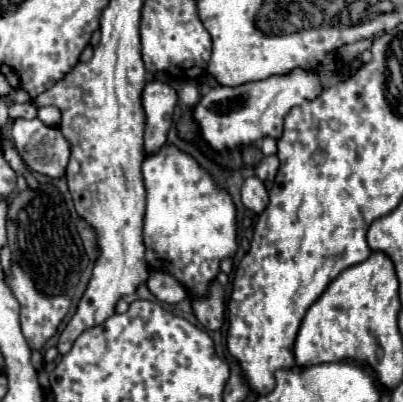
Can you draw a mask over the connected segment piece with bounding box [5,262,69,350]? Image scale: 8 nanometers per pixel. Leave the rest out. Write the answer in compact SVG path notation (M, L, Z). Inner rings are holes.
M13 262L11 276L5 276L15 298L21 302L21 330L31 348L41 346L57 332L57 326L69 310L69 298L45 298L35 288L29 276Z

